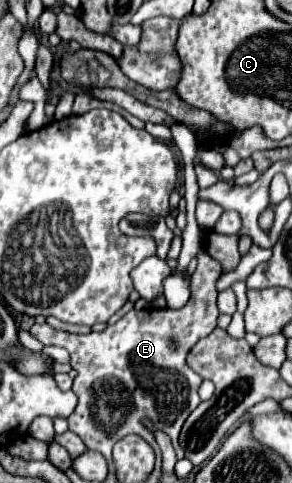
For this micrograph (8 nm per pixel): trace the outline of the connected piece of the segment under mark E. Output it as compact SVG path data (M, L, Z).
M199 250L197 268L191 282L191 300L181 310L171 308L145 308L131 310L113 326L107 326L103 332L89 334L69 334L51 328L49 324L33 324L31 334L45 346L65 348L77 370L77 380L73 382L73 392L79 398L75 412L69 416L69 430L77 434L89 450L101 452L109 466L113 466L111 448L117 440L127 434L137 434L145 442L155 442L153 434L141 424L143 418L149 418L159 430L167 432L177 460L183 458L183 450L177 442L179 430L187 416L199 406L199 384L201 378L195 374L187 362L187 352L205 336L209 336L217 326L217 290L215 280L221 276L219 262Z

